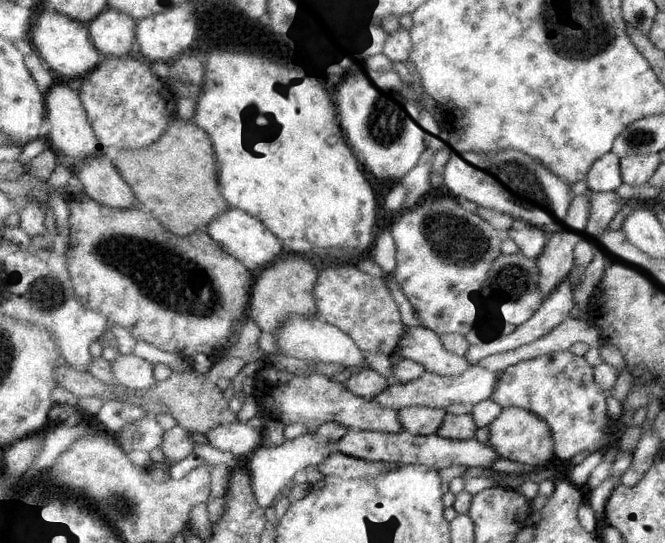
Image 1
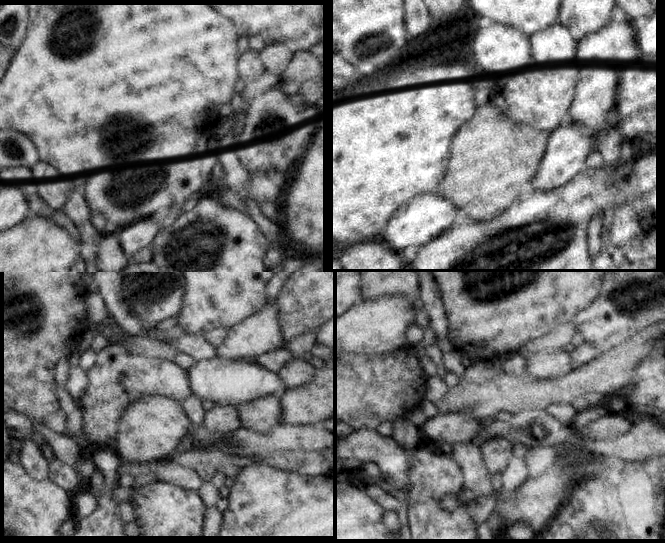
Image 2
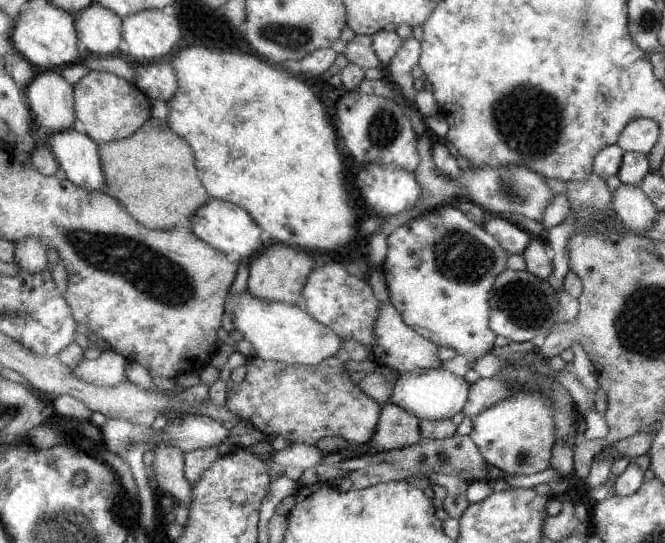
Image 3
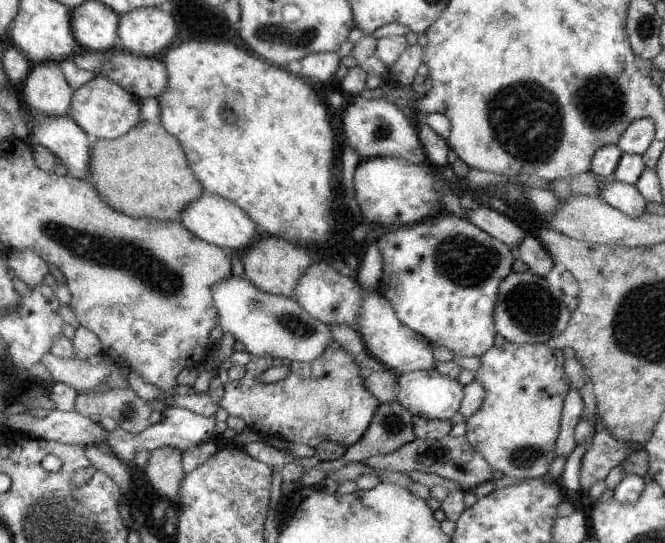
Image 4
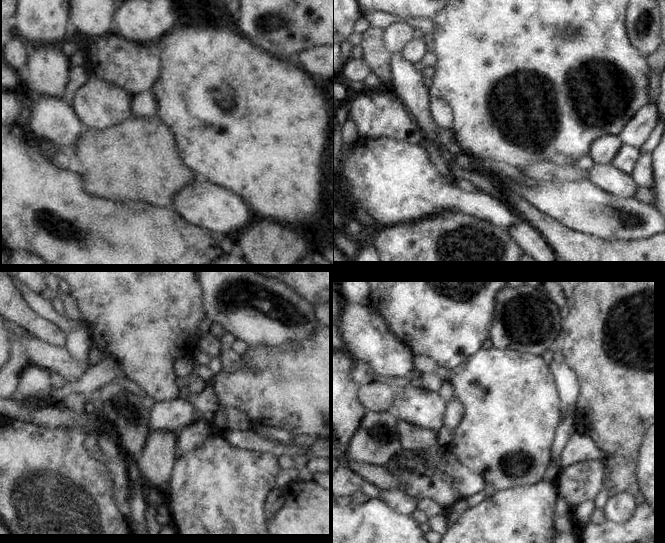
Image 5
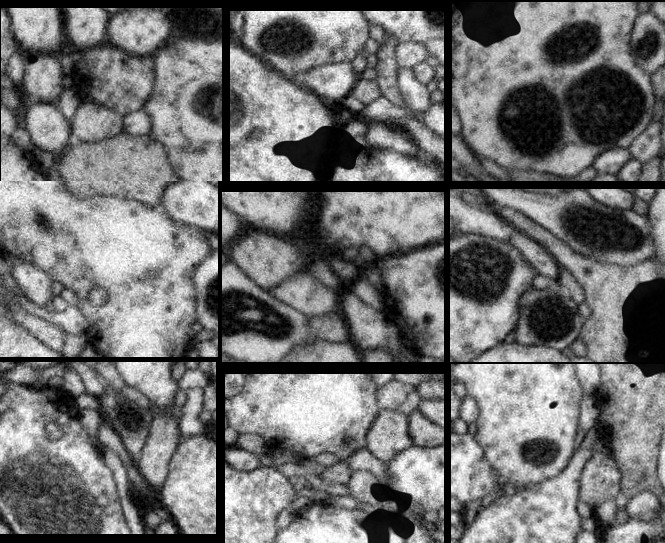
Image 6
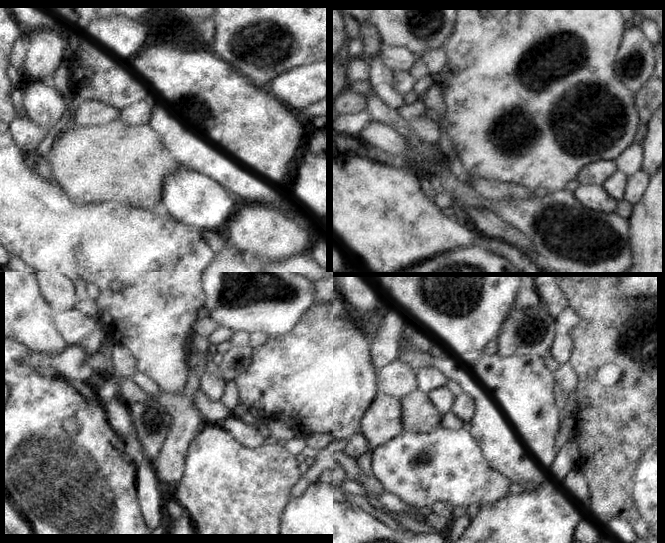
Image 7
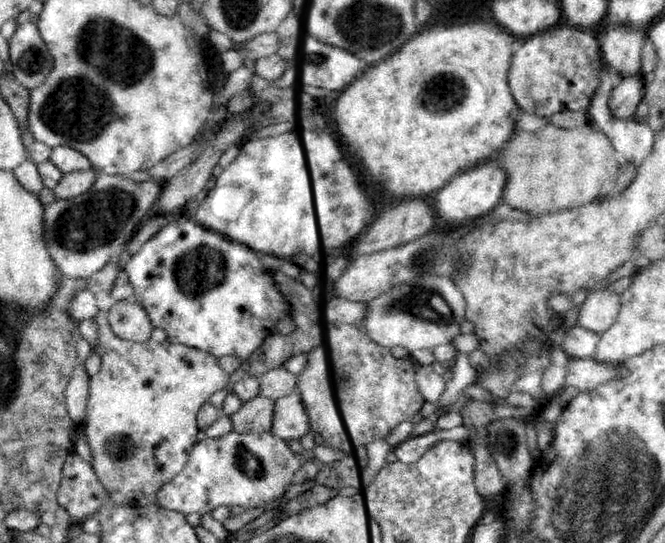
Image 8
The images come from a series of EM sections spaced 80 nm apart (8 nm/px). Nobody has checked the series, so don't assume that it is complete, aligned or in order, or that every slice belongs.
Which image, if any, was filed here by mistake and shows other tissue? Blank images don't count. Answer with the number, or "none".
none

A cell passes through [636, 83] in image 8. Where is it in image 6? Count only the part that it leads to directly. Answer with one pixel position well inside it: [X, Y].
[50, 130]

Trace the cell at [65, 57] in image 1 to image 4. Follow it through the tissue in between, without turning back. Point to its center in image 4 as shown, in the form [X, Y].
[44, 32]

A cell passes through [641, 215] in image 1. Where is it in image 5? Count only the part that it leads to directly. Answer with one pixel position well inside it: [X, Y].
[606, 177]

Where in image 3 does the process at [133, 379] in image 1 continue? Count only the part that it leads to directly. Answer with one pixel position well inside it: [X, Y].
[111, 368]

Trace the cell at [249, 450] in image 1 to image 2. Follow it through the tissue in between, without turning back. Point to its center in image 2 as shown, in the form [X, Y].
[443, 430]

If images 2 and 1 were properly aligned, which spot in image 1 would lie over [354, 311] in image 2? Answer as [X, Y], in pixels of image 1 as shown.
[317, 320]

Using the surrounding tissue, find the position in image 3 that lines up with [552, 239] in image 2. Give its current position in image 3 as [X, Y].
[101, 252]

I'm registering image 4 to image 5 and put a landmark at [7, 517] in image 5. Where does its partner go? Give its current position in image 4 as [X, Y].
[11, 527]

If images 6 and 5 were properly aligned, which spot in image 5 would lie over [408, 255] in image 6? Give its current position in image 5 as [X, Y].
[409, 233]

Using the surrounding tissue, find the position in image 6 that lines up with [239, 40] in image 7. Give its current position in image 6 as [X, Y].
[266, 32]

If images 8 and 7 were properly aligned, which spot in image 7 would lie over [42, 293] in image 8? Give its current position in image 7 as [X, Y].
[617, 305]

